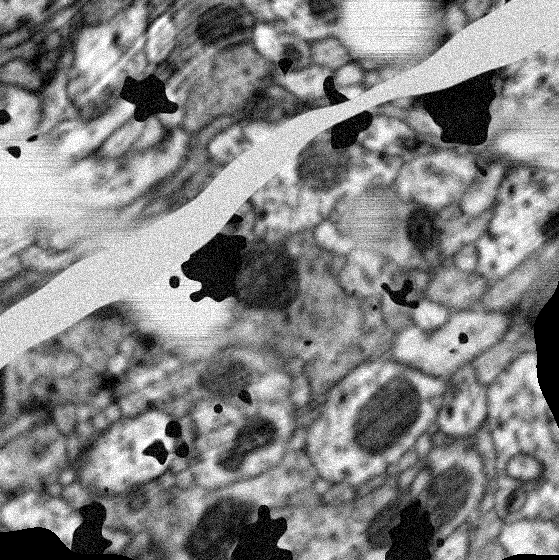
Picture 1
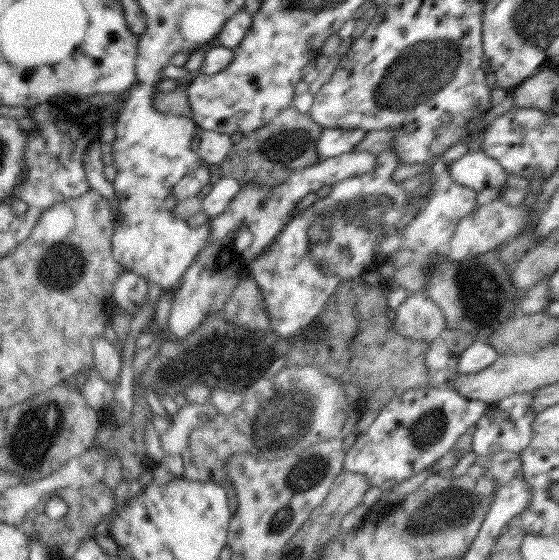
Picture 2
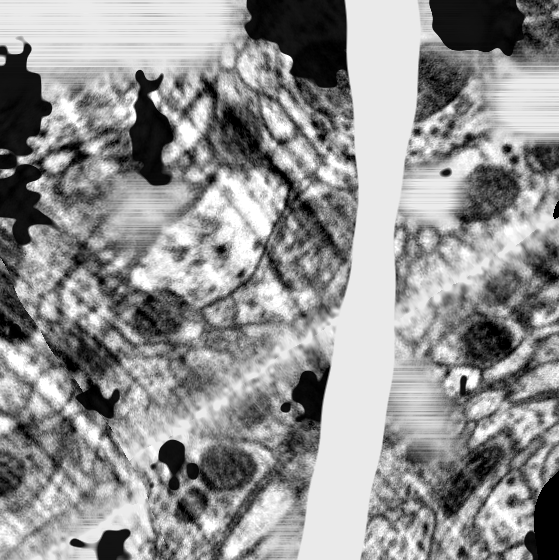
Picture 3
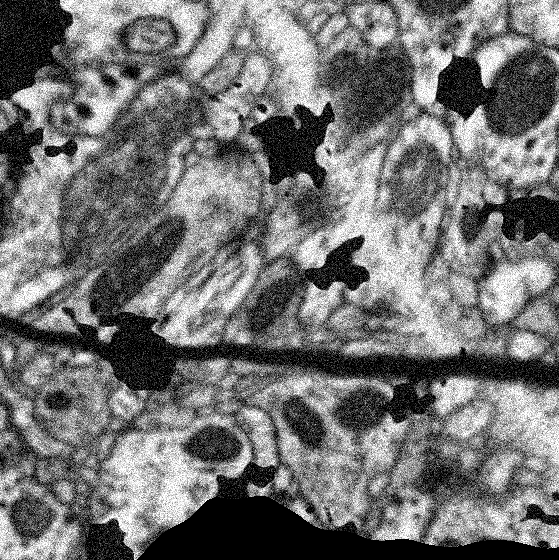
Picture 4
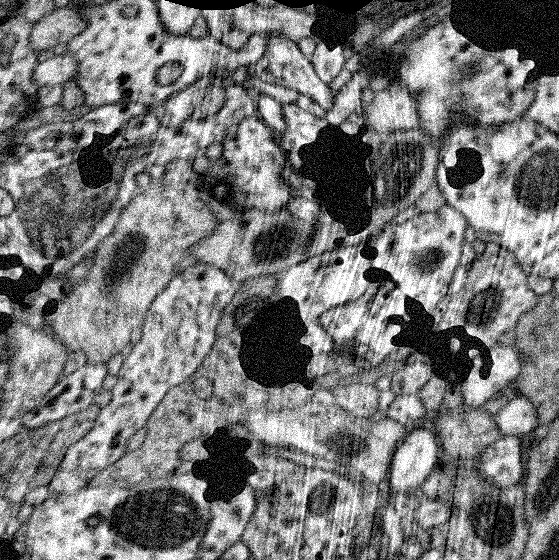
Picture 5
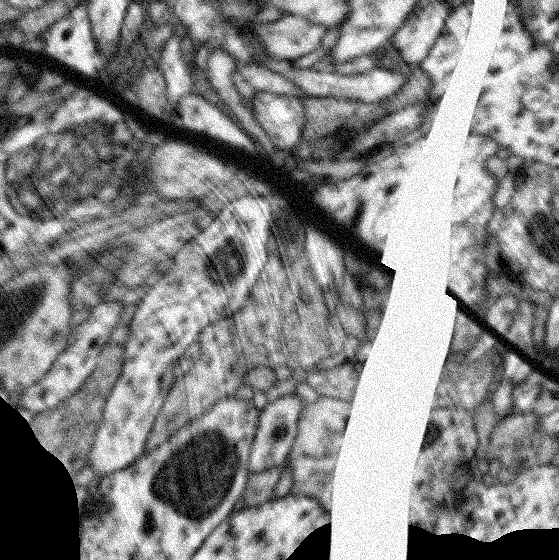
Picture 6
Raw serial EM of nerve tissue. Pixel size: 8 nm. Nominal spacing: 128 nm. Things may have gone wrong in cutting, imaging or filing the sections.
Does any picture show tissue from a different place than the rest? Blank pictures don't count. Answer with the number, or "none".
none

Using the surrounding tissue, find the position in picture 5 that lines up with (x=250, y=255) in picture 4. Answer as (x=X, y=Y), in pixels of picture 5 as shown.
(x=213, y=279)

